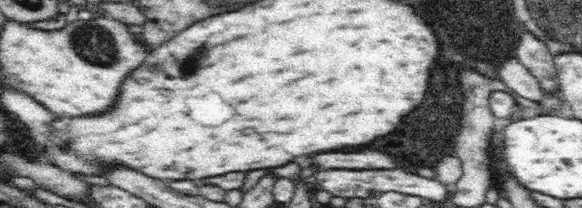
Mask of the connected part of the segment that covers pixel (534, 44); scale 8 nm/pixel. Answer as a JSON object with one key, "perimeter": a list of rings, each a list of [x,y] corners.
{"perimeter":[[[529,30],[519,36],[516,58],[540,81],[546,91],[559,91],[554,55]]]}

